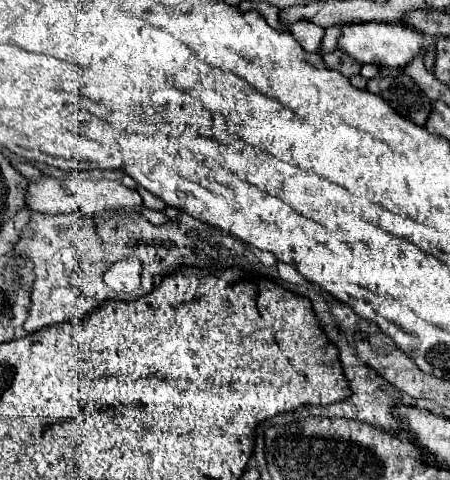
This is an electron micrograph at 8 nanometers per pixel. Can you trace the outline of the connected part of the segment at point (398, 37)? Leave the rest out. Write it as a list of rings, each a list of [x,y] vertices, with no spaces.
[[[375,21],[351,23],[341,27],[339,49],[363,65],[373,63],[379,67],[403,67],[417,53],[425,51],[425,35],[415,29],[407,29],[399,23],[375,23]]]

